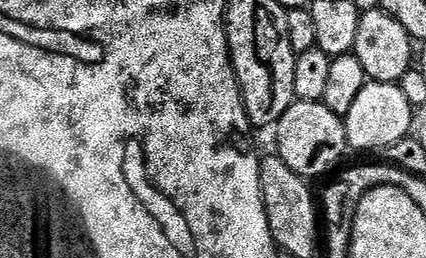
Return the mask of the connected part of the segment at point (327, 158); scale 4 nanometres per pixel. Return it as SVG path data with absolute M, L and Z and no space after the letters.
M294 100L291 107L276 121L276 128L276 155L281 156L283 162L287 162L291 170L295 170L295 174L306 178L325 175L328 177L338 167L336 164L344 158L349 148L344 119L333 113L320 100L315 102Z

